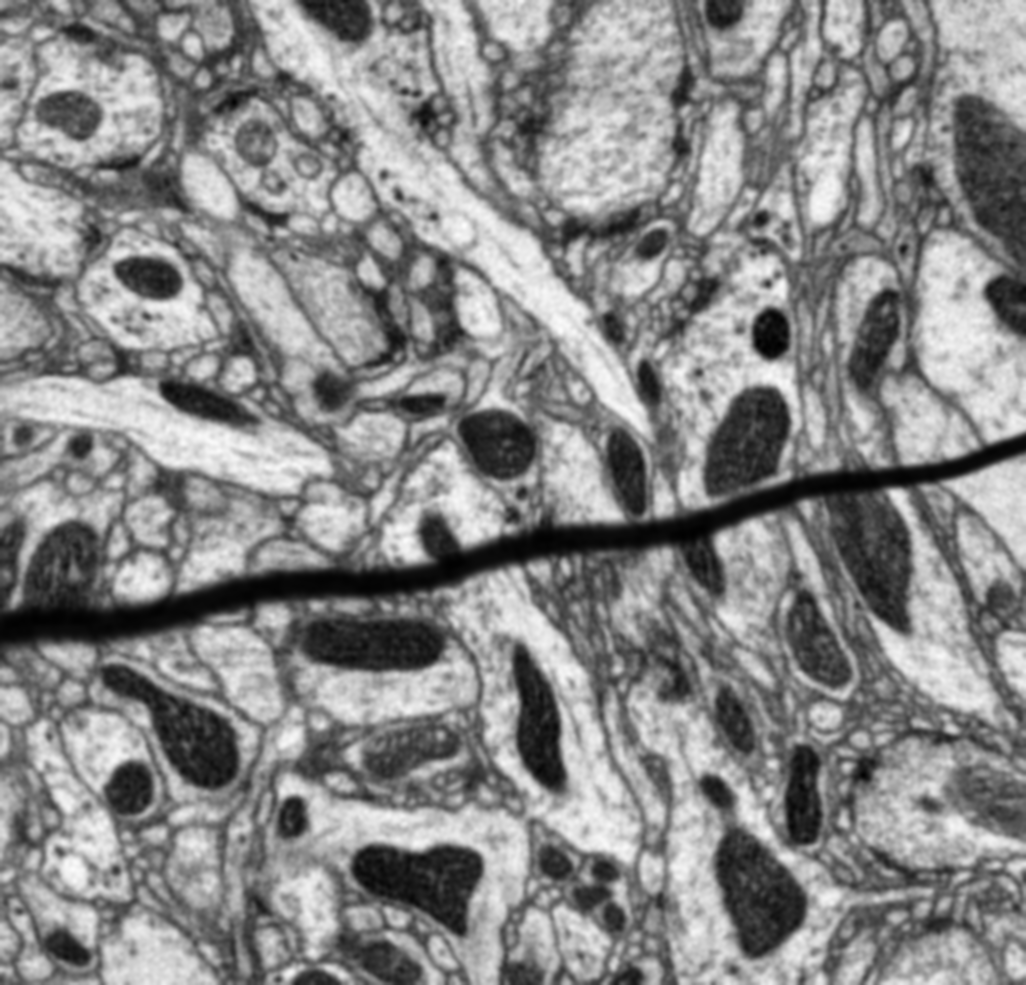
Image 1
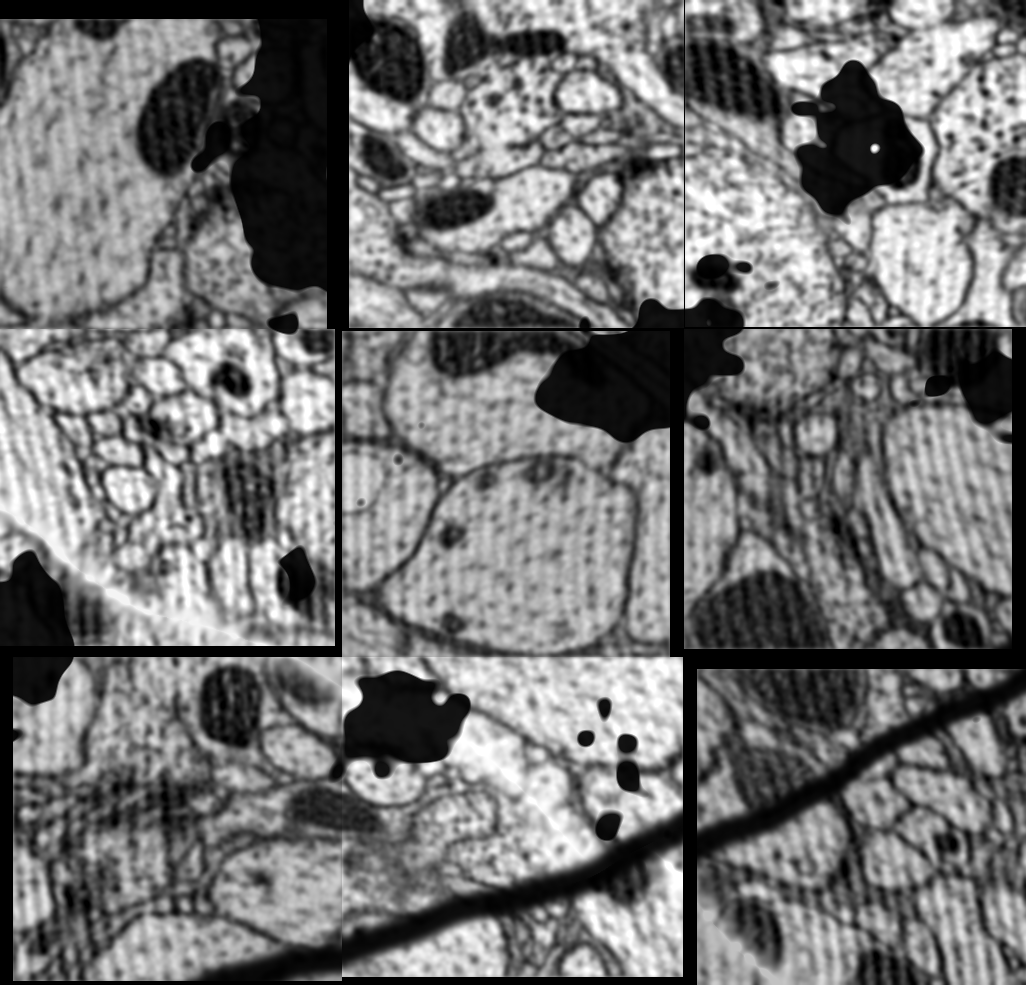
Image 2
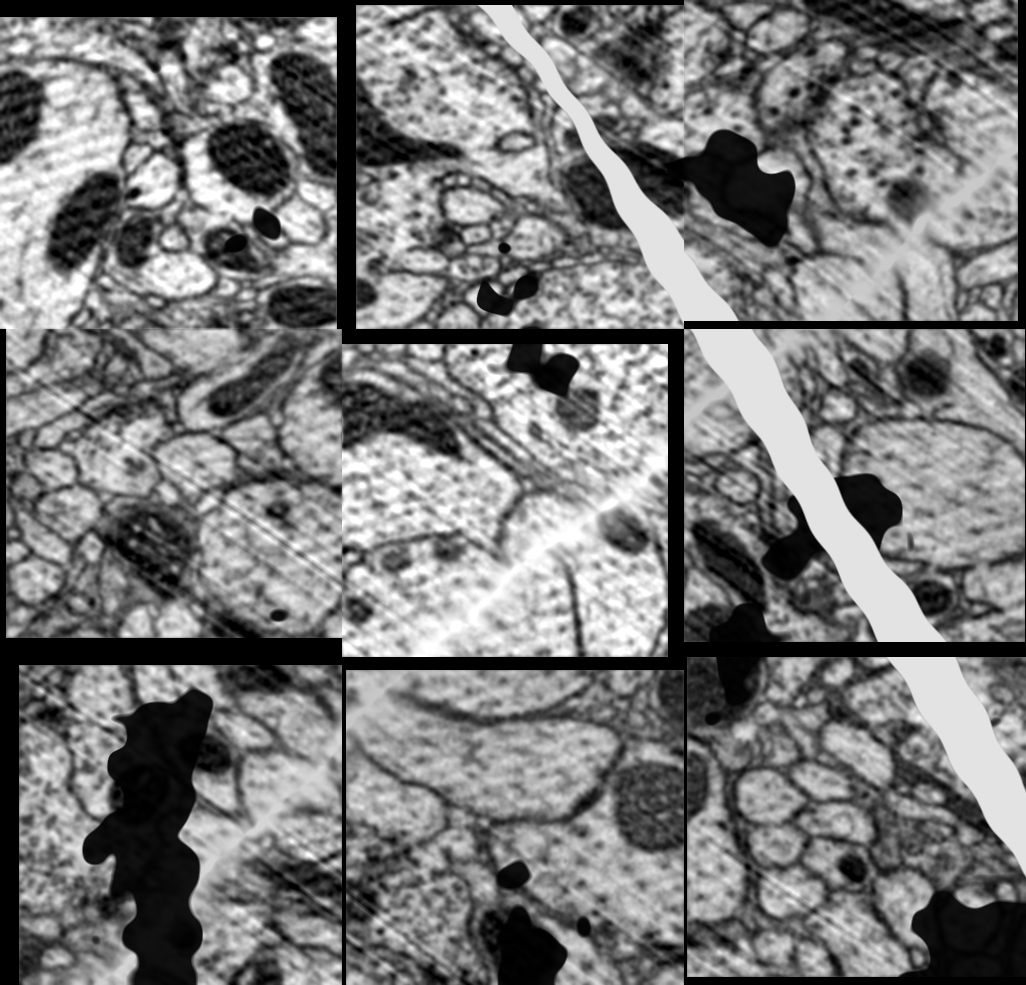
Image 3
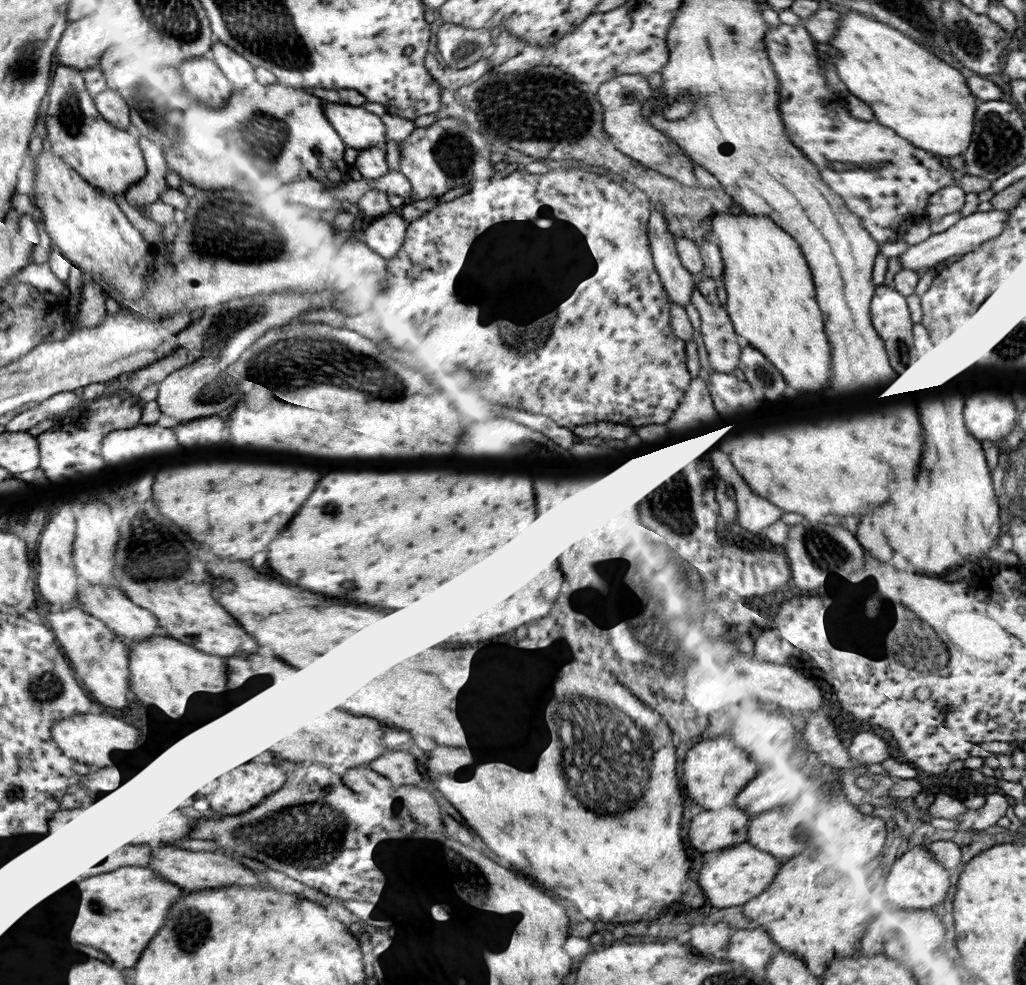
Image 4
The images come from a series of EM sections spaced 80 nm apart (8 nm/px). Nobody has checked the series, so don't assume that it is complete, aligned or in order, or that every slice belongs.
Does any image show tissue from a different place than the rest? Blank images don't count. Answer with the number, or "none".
1

